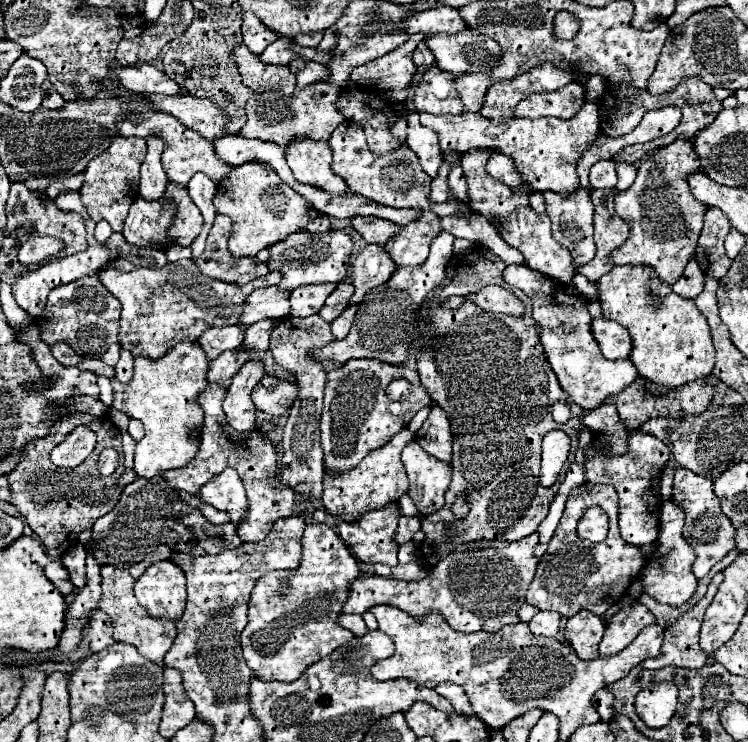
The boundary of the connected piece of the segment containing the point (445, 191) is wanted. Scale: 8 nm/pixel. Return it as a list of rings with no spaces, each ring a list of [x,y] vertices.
[[[442,160],[440,168],[438,168],[438,176],[432,180],[432,202],[444,202],[450,194],[450,188],[448,188],[448,172],[452,170],[452,162],[448,160]]]

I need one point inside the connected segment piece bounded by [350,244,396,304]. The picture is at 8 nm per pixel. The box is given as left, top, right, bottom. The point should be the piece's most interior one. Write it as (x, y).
(372, 266)

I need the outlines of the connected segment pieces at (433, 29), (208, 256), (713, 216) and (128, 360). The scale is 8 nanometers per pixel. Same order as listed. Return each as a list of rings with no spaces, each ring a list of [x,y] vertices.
[[[438,6],[432,10],[424,10],[424,12],[414,12],[412,16],[408,16],[404,22],[400,22],[398,26],[402,32],[406,32],[408,36],[422,32],[422,34],[454,34],[466,28],[464,20],[460,20],[458,10],[456,8],[448,8],[448,6]]]
[[[218,213],[206,238],[206,250],[200,258],[196,258],[200,272],[214,280],[240,286],[268,274],[266,264],[258,262],[256,258],[234,258],[230,254],[228,236],[231,229],[231,219]]]
[[[708,208],[704,214],[704,228],[696,248],[696,262],[704,274],[716,276],[718,280],[730,270],[732,260],[724,252],[724,238],[728,234],[728,218],[718,208]]]
[[[128,350],[120,352],[120,360],[118,360],[114,370],[116,370],[116,378],[120,382],[126,382],[132,378],[132,354]]]

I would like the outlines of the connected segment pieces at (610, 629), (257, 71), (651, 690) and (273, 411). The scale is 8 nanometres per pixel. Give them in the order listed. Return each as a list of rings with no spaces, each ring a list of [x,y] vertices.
[[[634,604],[632,608],[624,608],[624,610],[616,612],[604,628],[604,638],[600,642],[600,656],[608,658],[612,654],[618,654],[634,640],[634,636],[644,626],[654,624],[654,622],[656,620],[654,620],[652,612],[642,604]]]
[[[244,44],[236,48],[234,60],[248,88],[256,92],[268,92],[268,90],[276,90],[284,94],[294,92],[294,72],[290,70],[290,66],[264,64],[256,54],[248,52]]]
[[[652,684],[636,696],[636,712],[648,726],[666,726],[676,710],[676,698],[674,684]]]
[[[264,374],[262,380],[252,390],[252,402],[256,404],[258,412],[264,412],[268,416],[286,416],[292,408],[294,400],[298,398],[298,382],[276,378],[270,374]]]

